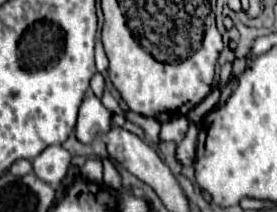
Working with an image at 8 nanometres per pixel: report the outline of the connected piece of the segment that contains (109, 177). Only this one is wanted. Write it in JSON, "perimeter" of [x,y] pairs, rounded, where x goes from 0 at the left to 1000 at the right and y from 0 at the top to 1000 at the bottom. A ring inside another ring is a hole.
{"perimeter":[[[375,745],[372,764],[372,854],[386,882],[422,896],[437,882],[437,835],[412,778],[412,769],[390,750]]]}

